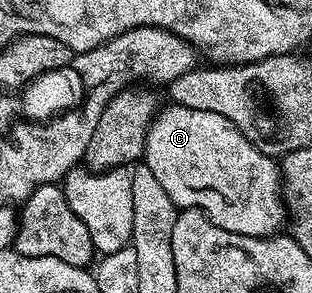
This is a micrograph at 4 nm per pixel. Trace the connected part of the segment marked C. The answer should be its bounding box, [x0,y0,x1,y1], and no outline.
[142,103,285,236]

